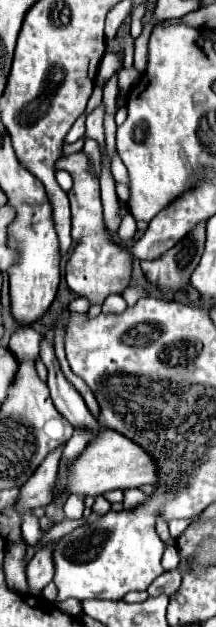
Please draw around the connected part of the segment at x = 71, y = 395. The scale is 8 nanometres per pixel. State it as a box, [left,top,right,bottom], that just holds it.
[41,340,99,436]

